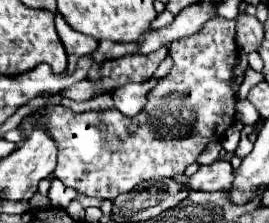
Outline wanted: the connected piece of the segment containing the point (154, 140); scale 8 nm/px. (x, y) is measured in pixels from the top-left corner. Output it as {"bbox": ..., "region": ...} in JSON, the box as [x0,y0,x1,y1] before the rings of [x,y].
{"bbox":[18,17,238,199],"region":[[[216,17],[204,25],[204,31],[200,35],[194,35],[188,41],[180,39],[172,43],[170,45],[170,57],[174,62],[172,71],[164,79],[160,79],[160,83],[148,93],[146,109],[136,117],[124,117],[116,109],[104,113],[76,115],[62,105],[46,103],[36,111],[34,117],[28,117],[20,123],[18,131],[22,139],[26,139],[34,129],[44,129],[52,133],[54,143],[58,147],[58,165],[54,169],[54,177],[58,177],[66,187],[72,187],[84,195],[98,199],[114,199],[120,193],[132,191],[142,181],[182,175],[184,169],[198,159],[204,147],[210,141],[220,139],[226,133],[226,129],[234,123],[236,95],[230,87],[238,59],[234,27],[236,21]]]}

